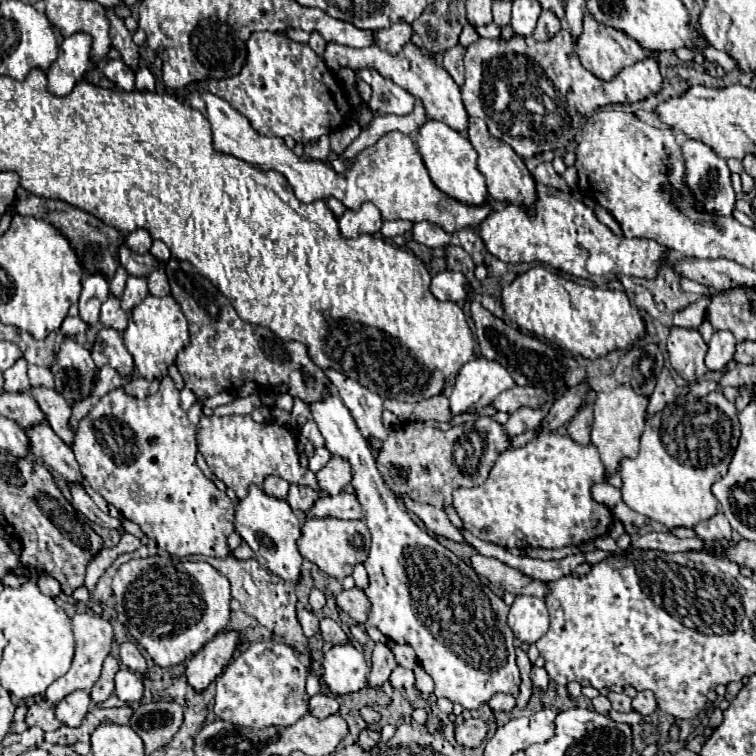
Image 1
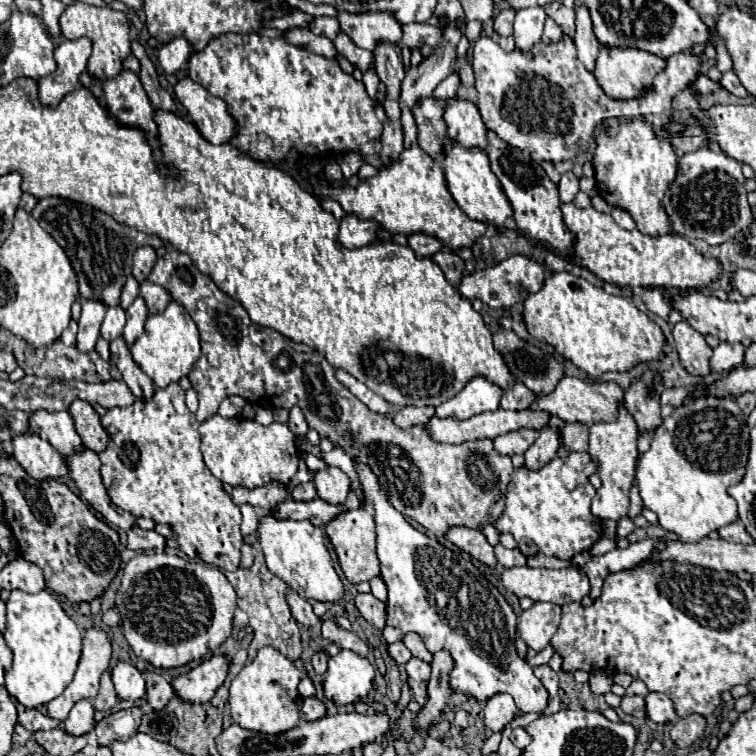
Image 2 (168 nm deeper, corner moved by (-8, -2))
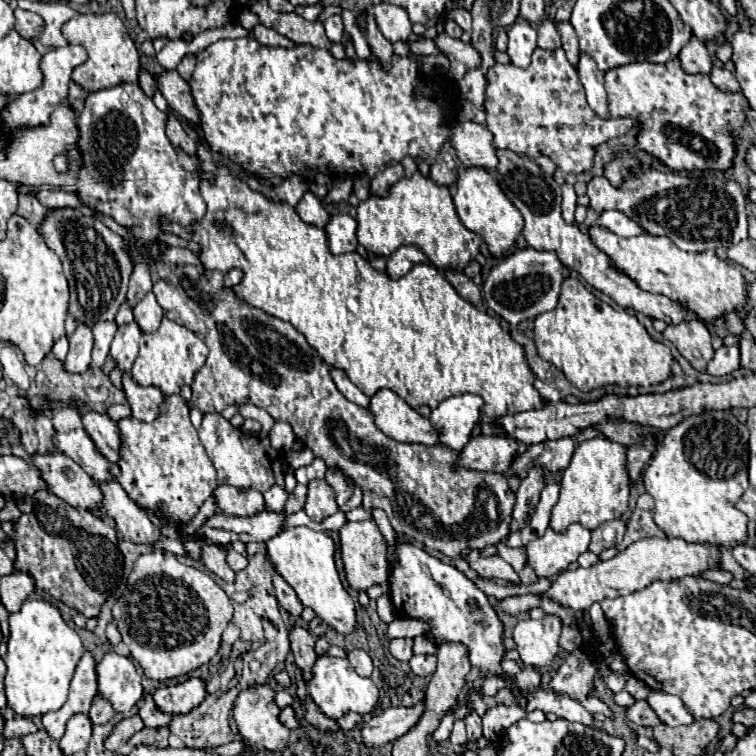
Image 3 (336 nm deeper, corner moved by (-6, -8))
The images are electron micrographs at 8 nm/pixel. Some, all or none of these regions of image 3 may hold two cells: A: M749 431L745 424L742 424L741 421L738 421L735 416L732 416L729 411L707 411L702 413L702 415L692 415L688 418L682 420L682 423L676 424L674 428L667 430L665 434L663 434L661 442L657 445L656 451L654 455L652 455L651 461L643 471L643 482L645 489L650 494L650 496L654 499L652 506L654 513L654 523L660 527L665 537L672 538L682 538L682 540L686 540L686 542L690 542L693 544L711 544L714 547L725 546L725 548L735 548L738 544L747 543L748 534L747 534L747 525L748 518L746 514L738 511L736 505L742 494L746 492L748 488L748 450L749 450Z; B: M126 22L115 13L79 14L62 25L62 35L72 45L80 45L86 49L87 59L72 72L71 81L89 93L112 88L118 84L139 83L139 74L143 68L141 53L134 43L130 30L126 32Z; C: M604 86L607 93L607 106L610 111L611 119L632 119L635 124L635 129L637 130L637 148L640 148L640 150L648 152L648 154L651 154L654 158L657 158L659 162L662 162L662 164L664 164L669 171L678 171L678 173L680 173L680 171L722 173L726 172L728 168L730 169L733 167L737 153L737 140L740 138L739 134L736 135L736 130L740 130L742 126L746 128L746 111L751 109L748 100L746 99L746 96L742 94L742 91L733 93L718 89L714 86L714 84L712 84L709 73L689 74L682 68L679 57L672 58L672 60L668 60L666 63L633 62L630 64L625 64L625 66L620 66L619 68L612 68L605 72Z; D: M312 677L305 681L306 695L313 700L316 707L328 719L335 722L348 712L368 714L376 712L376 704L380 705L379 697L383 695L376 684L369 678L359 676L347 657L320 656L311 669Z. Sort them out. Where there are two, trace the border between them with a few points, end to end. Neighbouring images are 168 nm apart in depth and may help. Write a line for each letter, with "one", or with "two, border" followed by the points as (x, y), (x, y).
A: one
B: one
C: one
D: one

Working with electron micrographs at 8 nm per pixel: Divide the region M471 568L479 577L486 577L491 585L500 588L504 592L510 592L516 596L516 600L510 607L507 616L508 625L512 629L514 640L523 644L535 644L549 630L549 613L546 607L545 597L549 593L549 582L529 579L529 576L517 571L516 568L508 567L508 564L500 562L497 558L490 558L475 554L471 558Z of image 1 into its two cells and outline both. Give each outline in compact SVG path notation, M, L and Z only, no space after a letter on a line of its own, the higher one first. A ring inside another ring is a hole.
M476 553L472 556L470 565L479 577L486 577L491 585L516 597L525 595L545 599L549 593L549 582L529 579L529 576L516 568L508 567L508 564L500 562L497 558Z
M517 596L507 616L514 640L535 644L549 630L549 613L545 599L535 596Z

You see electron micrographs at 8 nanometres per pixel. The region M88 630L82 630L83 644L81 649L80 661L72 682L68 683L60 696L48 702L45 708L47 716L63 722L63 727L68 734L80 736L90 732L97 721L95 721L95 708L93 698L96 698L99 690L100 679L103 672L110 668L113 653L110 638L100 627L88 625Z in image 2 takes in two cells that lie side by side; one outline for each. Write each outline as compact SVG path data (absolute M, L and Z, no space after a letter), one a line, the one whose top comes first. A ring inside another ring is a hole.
M88 625L87 627L88 630L85 630L85 628L82 630L83 644L81 656L72 682L68 683L68 686L65 687L65 690L62 691L60 696L50 700L45 708L47 716L61 722L66 720L68 713L70 713L70 710L72 710L72 707L75 706L76 702L83 699L93 701L93 698L96 698L102 674L109 669L111 665L113 649L107 632L101 630L101 628L97 626Z
M83 699L76 702L75 706L72 707L68 717L63 722L63 727L68 734L80 736L90 732L95 724L97 721L95 721L93 701Z

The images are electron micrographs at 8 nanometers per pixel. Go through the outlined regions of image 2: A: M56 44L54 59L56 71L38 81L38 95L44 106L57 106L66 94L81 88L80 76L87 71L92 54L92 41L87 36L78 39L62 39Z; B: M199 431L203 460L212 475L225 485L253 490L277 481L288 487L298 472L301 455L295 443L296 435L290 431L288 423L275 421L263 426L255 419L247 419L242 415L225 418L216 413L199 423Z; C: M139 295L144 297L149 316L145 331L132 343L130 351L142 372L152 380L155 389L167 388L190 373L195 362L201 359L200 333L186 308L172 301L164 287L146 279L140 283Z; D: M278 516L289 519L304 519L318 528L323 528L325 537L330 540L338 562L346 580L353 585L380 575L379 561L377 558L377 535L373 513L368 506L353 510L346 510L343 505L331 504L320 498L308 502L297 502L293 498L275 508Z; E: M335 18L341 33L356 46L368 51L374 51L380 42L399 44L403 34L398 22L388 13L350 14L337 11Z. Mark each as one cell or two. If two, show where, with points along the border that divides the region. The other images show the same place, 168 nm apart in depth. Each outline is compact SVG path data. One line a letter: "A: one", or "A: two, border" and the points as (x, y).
A: one
B: one
C: two, border (171, 301), (162, 310), (149, 313)
D: two, border (346, 510), (334, 517), (322, 527)
E: one

